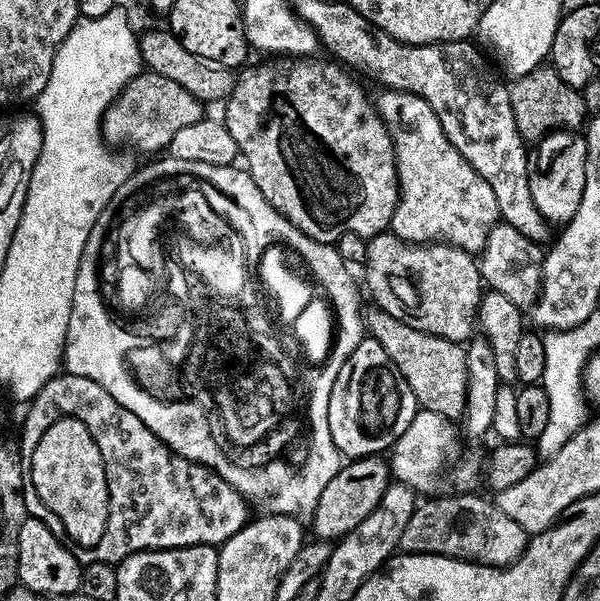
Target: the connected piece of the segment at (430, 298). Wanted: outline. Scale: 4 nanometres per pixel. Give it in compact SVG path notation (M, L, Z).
M385 230L368 240L362 272L368 279L367 295L369 292L376 299L375 307L398 318L398 322L457 342L467 341L473 335L482 295L480 265L473 253L454 244L407 244Z

